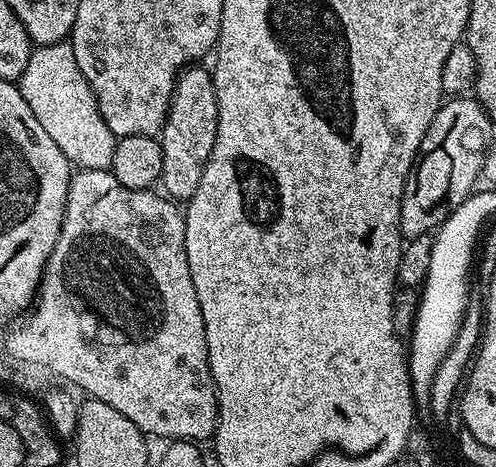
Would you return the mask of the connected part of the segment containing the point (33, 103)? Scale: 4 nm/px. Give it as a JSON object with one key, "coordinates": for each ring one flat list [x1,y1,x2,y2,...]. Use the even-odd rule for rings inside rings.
{"coordinates":[[70,41,35,46,29,56,29,64,25,64,25,72,17,79,17,85,41,128,45,128,53,144,65,152,72,167,79,170,111,169,117,139,97,108,89,80,85,80,81,68,77,68,77,56,73,56]]}

